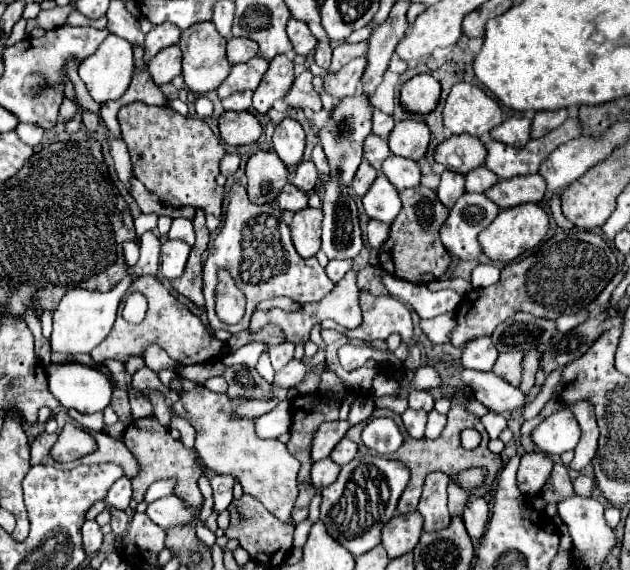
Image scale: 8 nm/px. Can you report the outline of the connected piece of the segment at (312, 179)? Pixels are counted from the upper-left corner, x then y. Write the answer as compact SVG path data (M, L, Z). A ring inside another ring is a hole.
M301 162L301 164L297 166L293 184L295 184L299 190L303 190L303 192L315 190L317 180L319 180L319 172L317 172L317 168L315 168L313 162Z

